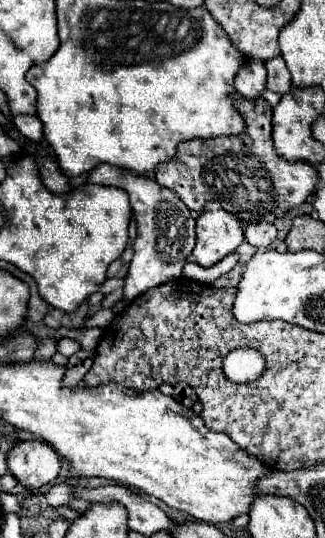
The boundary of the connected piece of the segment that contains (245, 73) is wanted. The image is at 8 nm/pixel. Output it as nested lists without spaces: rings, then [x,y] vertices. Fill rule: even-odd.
[[[248,60],[234,78],[236,90],[244,98],[258,98],[266,88],[266,68],[262,60]]]

